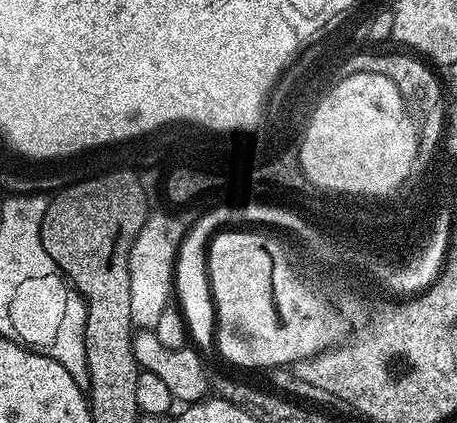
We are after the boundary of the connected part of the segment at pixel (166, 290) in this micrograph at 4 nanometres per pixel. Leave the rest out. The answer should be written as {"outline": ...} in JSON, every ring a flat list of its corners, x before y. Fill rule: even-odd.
{"outline":[[149,214,128,254,130,265,130,317,140,329,154,329,162,314,160,299,171,300,174,295,174,257,186,234,186,223,172,215]]}

